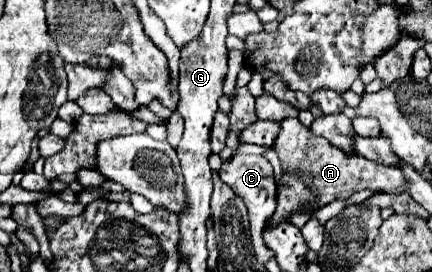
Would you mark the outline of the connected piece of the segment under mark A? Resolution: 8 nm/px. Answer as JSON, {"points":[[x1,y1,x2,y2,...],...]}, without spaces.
{"points":[[300,119,280,121,280,133,274,147,280,155,282,167,288,173,298,173,308,179,308,187,312,187,320,207,334,199,348,199,352,193,362,189,378,193,404,193,408,189,408,181,398,167,380,167,378,163,372,163,360,155,344,155,344,151,332,147,326,139,316,137,306,125,300,123]]}

